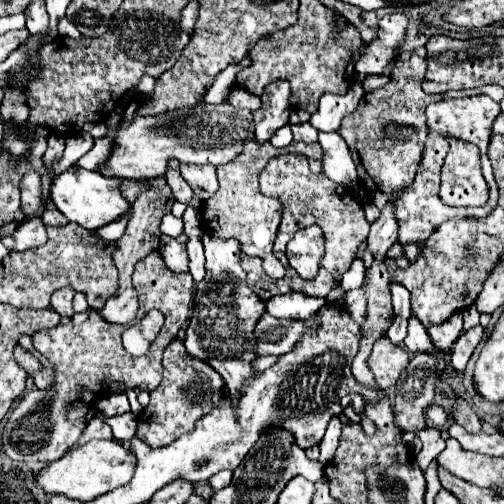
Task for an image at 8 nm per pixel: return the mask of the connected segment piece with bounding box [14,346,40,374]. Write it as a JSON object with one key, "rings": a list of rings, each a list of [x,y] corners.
{"rings":[[[16,346],[16,350],[14,350],[14,358],[18,360],[18,364],[20,364],[28,374],[34,374],[34,372],[38,372],[38,370],[40,370],[38,360],[36,360],[30,352],[22,350],[20,346]]]}

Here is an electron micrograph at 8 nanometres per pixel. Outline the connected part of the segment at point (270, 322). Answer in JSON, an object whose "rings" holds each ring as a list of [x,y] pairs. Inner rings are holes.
{"rings":[[[268,312],[256,322],[256,354],[258,356],[280,356],[294,348],[304,332],[316,332],[318,322],[312,320],[284,320],[274,318]]]}

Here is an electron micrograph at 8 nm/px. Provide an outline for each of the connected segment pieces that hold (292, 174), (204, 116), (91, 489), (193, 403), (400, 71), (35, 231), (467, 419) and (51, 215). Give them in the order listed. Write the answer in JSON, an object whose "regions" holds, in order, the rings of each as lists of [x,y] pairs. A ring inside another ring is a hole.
{"regions":[[[[286,154],[272,158],[268,166],[262,170],[259,176],[260,191],[269,197],[280,198],[284,204],[282,208],[282,222],[278,228],[276,244],[274,244],[274,254],[280,258],[280,262],[286,268],[286,278],[282,280],[272,280],[268,278],[262,269],[262,259],[251,257],[241,252],[241,264],[247,278],[246,282],[260,300],[267,300],[278,294],[288,294],[288,292],[302,292],[306,296],[328,296],[328,292],[334,288],[334,284],[340,284],[342,274],[350,268],[352,260],[356,258],[356,252],[370,230],[370,224],[364,218],[362,206],[346,192],[344,186],[328,180],[324,174],[312,174],[308,168],[308,162],[304,156],[296,154]],[[320,224],[324,232],[324,258],[320,262],[320,272],[314,280],[302,280],[298,272],[292,272],[288,260],[286,260],[286,244],[292,240],[292,236],[306,226]]],[[[200,102],[192,108],[178,108],[176,112],[134,118],[128,128],[114,130],[112,156],[98,168],[116,178],[146,180],[166,174],[166,162],[178,158],[182,164],[228,164],[234,160],[242,144],[252,140],[252,112],[232,108],[230,104],[210,106]]],[[[90,440],[88,444],[76,446],[66,452],[60,460],[50,462],[34,474],[34,482],[46,494],[62,494],[72,500],[94,500],[104,492],[110,492],[118,486],[124,486],[132,480],[134,474],[134,454],[128,446],[116,440]]],[[[172,340],[168,344],[162,356],[162,366],[162,382],[154,392],[150,392],[150,404],[138,416],[136,430],[136,434],[142,436],[152,448],[168,446],[182,434],[190,432],[200,416],[212,412],[212,408],[218,406],[224,392],[224,380],[216,374],[216,370],[212,370],[206,362],[198,358],[190,358],[182,340]]],[[[412,54],[408,58],[398,58],[392,68],[390,82],[386,86],[382,86],[380,90],[366,92],[364,98],[360,100],[358,108],[354,112],[346,114],[338,128],[338,134],[346,140],[350,152],[352,152],[352,158],[366,168],[366,172],[374,180],[376,188],[384,194],[410,186],[416,176],[416,168],[418,168],[422,148],[424,148],[424,142],[428,136],[424,110],[428,104],[432,104],[440,98],[440,96],[424,94],[424,90],[420,88],[424,74],[426,74],[426,60],[420,58],[418,54]],[[386,122],[396,122],[398,126],[412,126],[414,132],[408,136],[402,136],[402,138],[394,138],[384,132]]],[[[30,218],[30,220],[22,222],[14,236],[2,238],[2,244],[10,250],[16,250],[16,252],[38,248],[44,242],[46,242],[46,226],[42,224],[40,218]]],[[[456,398],[454,400],[456,408],[454,408],[454,420],[462,426],[466,426],[468,432],[480,432],[482,424],[480,424],[480,418],[476,416],[476,412],[470,408],[470,404],[462,398]]],[[[50,204],[50,208],[44,212],[44,224],[46,226],[64,226],[64,224],[68,224],[68,220],[54,204]]]]}

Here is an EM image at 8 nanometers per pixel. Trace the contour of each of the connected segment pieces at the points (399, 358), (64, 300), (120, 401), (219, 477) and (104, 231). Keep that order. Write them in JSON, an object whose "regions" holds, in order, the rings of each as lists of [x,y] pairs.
{"regions":[[[[386,336],[374,344],[372,356],[368,358],[368,368],[374,374],[376,384],[388,390],[396,384],[400,372],[408,366],[410,354],[402,346],[394,346]]],[[[66,286],[66,288],[56,290],[56,292],[50,296],[50,304],[52,304],[52,308],[54,308],[60,316],[72,316],[72,314],[74,314],[72,298],[74,298],[74,290],[72,290],[70,286]]],[[[106,394],[96,400],[96,410],[104,412],[106,416],[116,416],[116,414],[128,412],[130,404],[128,404],[126,394]]],[[[222,470],[222,472],[214,474],[214,476],[208,480],[208,484],[214,486],[214,490],[220,490],[220,488],[226,488],[226,486],[230,484],[230,480],[232,480],[232,472],[230,472],[230,470]]],[[[116,220],[116,222],[112,222],[112,224],[106,224],[104,228],[96,230],[96,236],[98,236],[98,238],[104,238],[104,240],[108,240],[108,242],[114,242],[114,240],[118,240],[118,238],[124,234],[126,224],[128,224],[128,220]]]]}

